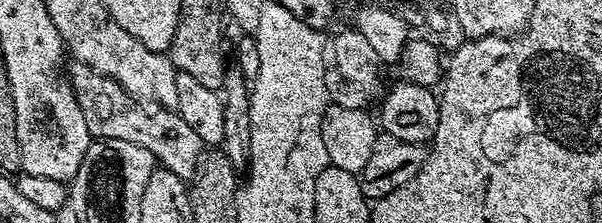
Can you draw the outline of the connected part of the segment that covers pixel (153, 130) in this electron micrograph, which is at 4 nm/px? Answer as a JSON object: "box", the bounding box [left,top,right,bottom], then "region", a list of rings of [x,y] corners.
{"box":[68,62,204,181],"region":[[[74,62],[71,65],[68,68],[70,88],[76,94],[76,102],[80,102],[80,110],[84,110],[84,122],[88,122],[91,137],[136,142],[136,146],[144,146],[144,150],[151,152],[161,167],[172,170],[172,174],[181,180],[189,181],[197,173],[204,155],[204,145],[200,134],[196,134],[194,127],[184,122],[177,111],[145,112],[134,105],[135,97],[111,76],[100,74],[87,64]]]}

